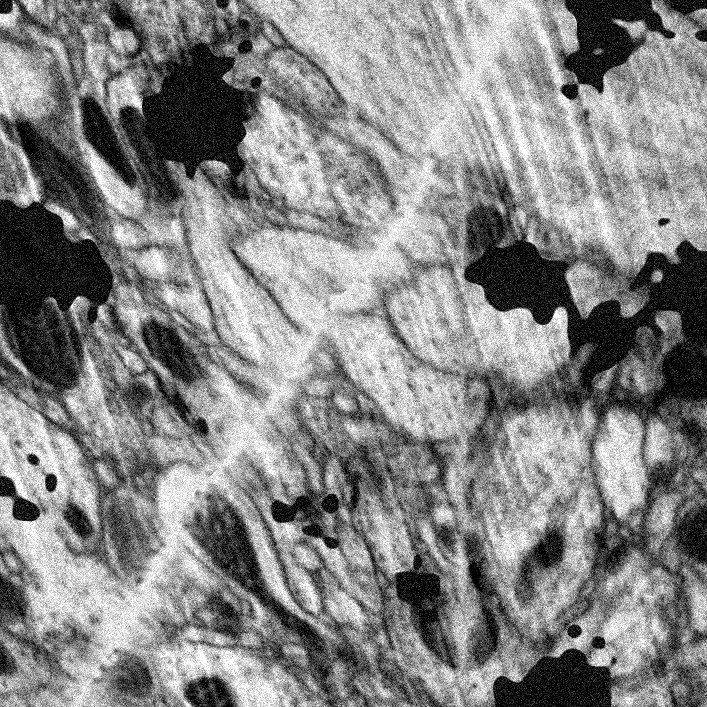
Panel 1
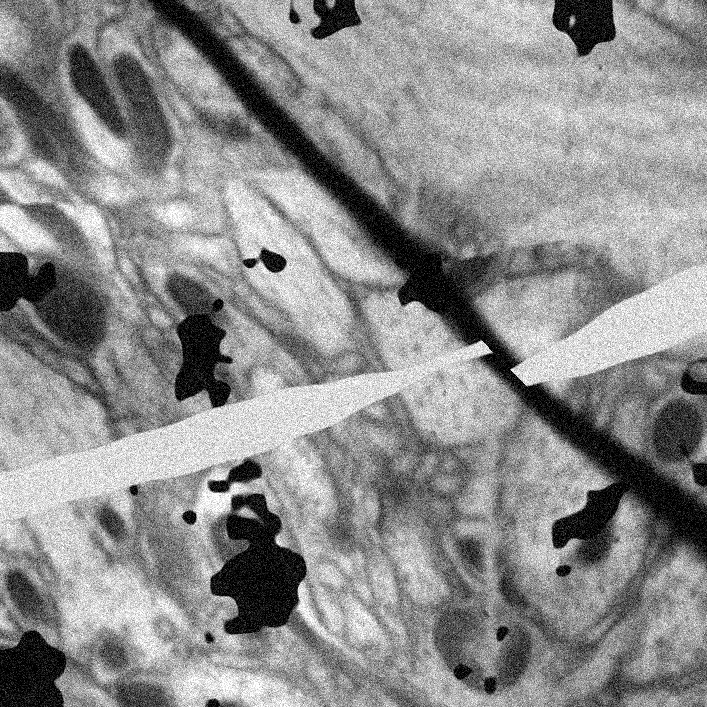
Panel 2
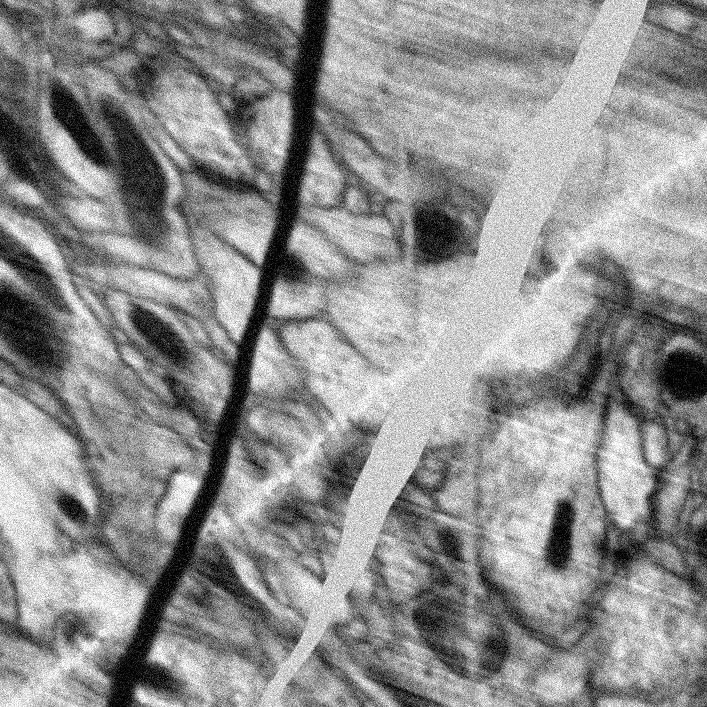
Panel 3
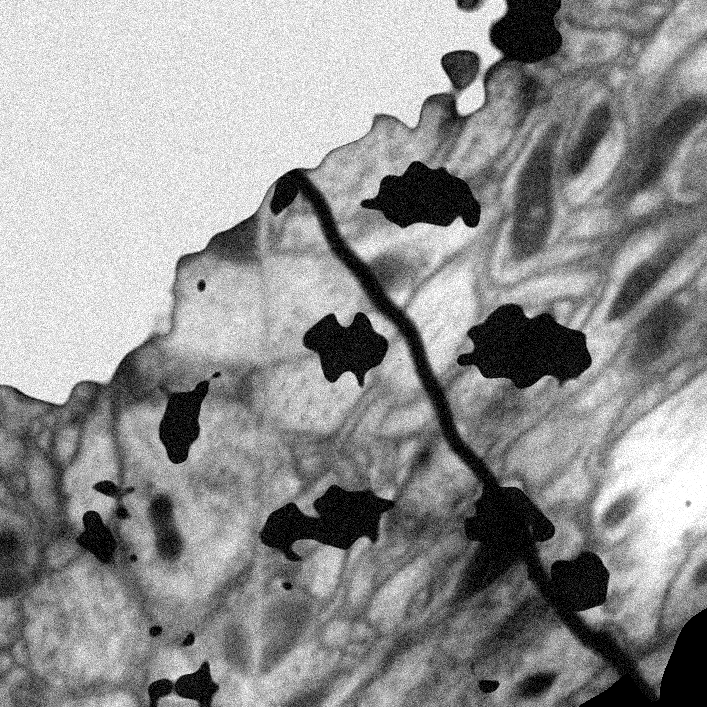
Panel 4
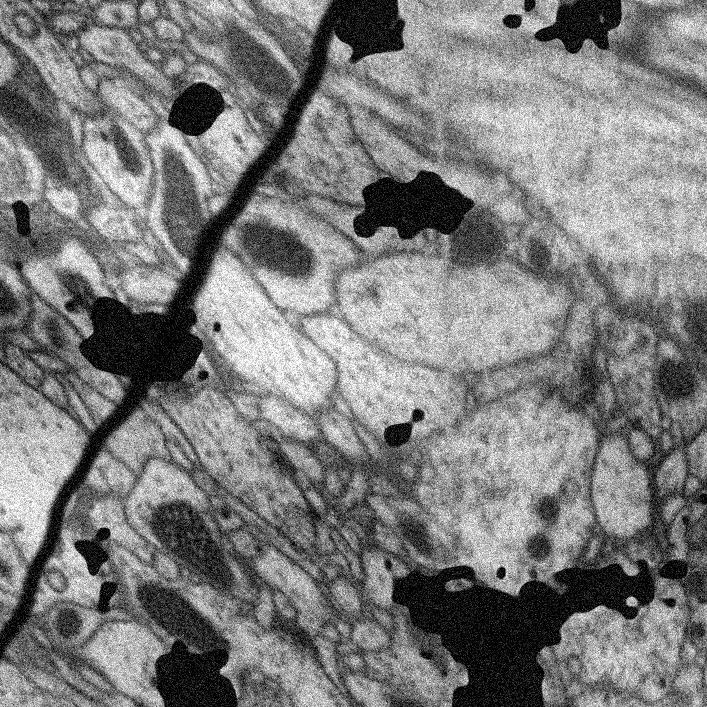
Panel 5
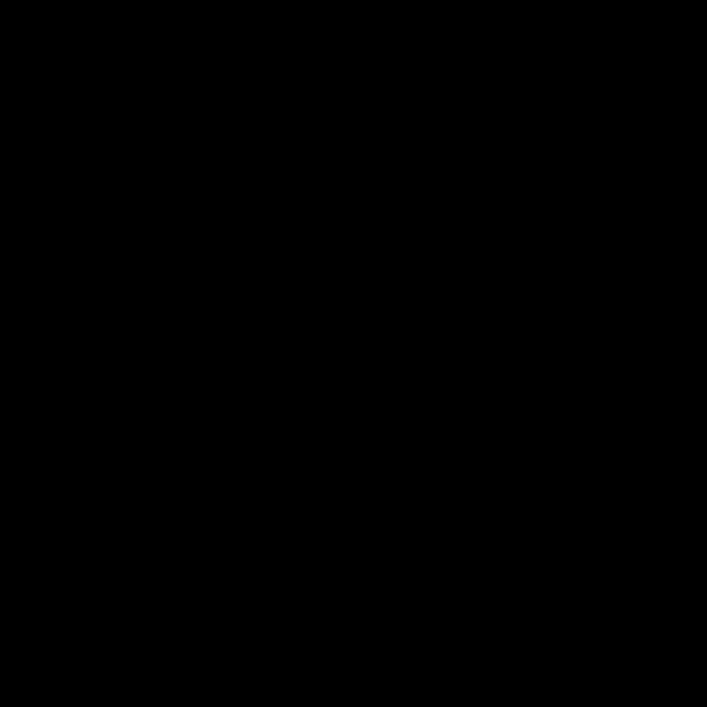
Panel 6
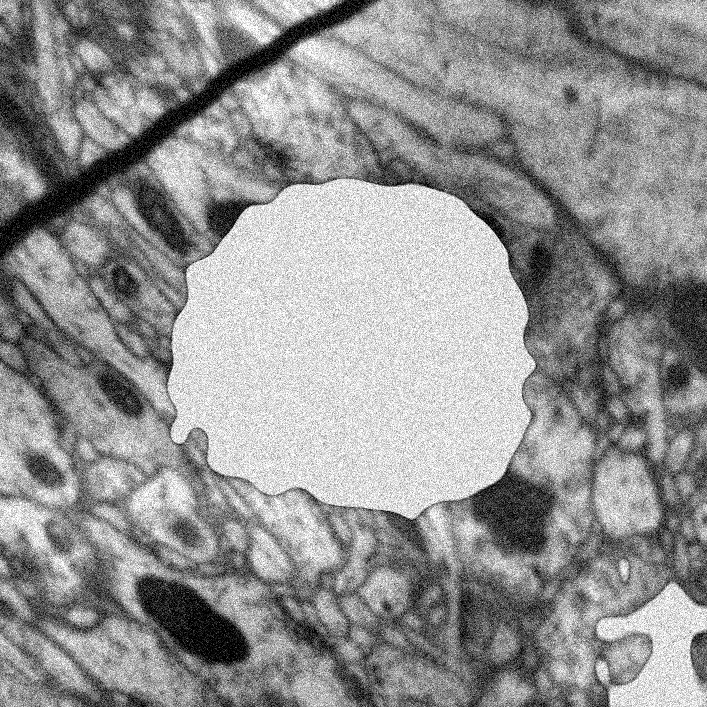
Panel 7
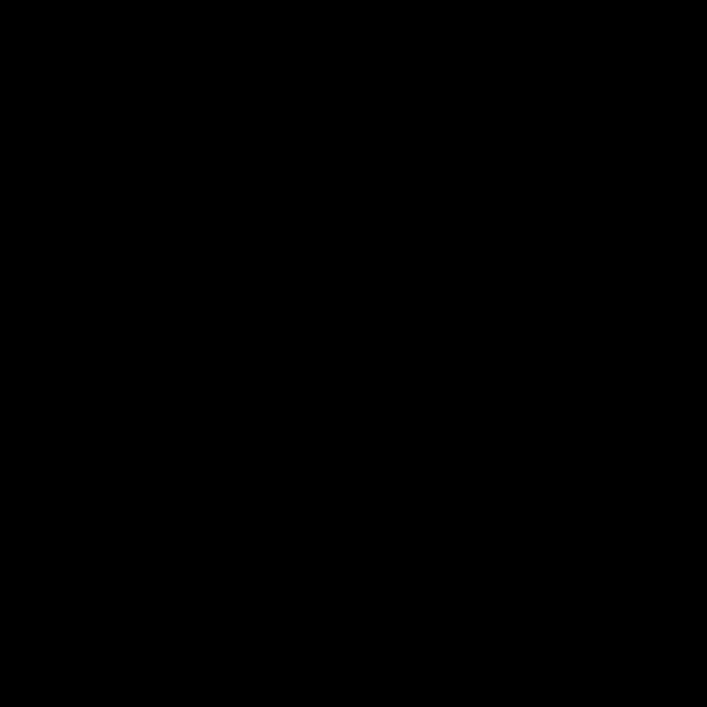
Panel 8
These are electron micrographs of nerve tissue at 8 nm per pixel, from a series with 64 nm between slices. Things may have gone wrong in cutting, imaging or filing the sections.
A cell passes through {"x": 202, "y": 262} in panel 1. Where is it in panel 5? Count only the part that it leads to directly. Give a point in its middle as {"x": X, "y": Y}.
{"x": 260, "y": 346}

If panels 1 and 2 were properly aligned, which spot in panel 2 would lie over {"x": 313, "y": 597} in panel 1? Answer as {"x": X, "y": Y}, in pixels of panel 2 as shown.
{"x": 338, "y": 618}

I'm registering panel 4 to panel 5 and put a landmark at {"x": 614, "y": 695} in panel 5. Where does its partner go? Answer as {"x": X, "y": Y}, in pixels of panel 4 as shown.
{"x": 92, "y": 693}

